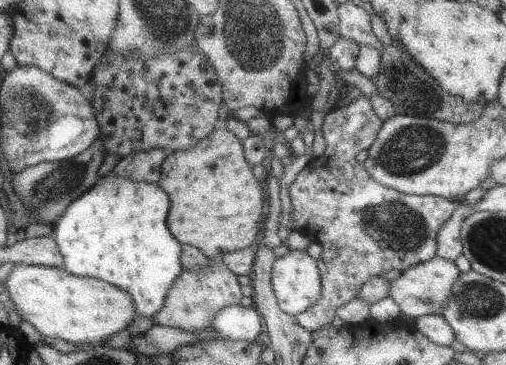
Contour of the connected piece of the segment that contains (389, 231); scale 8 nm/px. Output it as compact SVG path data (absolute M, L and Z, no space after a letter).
M362 95L355 100L352 100L350 104L344 107L335 107L330 112L328 112L324 116L324 121L322 123L322 135L326 142L326 150L319 157L312 159L300 173L298 173L298 177L294 179L294 183L288 187L288 195L290 196L290 201L292 203L292 230L299 232L300 234L306 236L311 240L311 242L317 242L322 246L323 252L320 260L317 260L318 269L321 275L321 288L322 293L320 293L320 298L318 301L312 305L308 310L304 311L304 313L298 314L295 316L296 321L308 331L316 331L320 329L323 325L328 325L333 323L333 319L336 317L336 309L340 307L340 305L346 305L346 303L350 303L350 301L356 300L358 295L360 295L360 289L362 289L362 285L364 285L367 281L370 281L371 277L379 276L381 273L386 271L390 271L391 269L399 269L400 271L408 269L413 265L421 264L425 261L430 261L434 256L437 255L437 237L439 230L442 228L444 223L448 222L450 216L454 213L454 210L460 206L460 202L454 200L448 200L444 197L439 196L418 196L414 194L402 194L398 191L388 188L384 185L380 185L377 181L372 180L370 176L368 176L368 172L364 170L364 166L362 163L356 160L356 156L363 149L368 149L377 138L378 132L382 127L383 121L374 113L372 102L370 98L366 95Z

